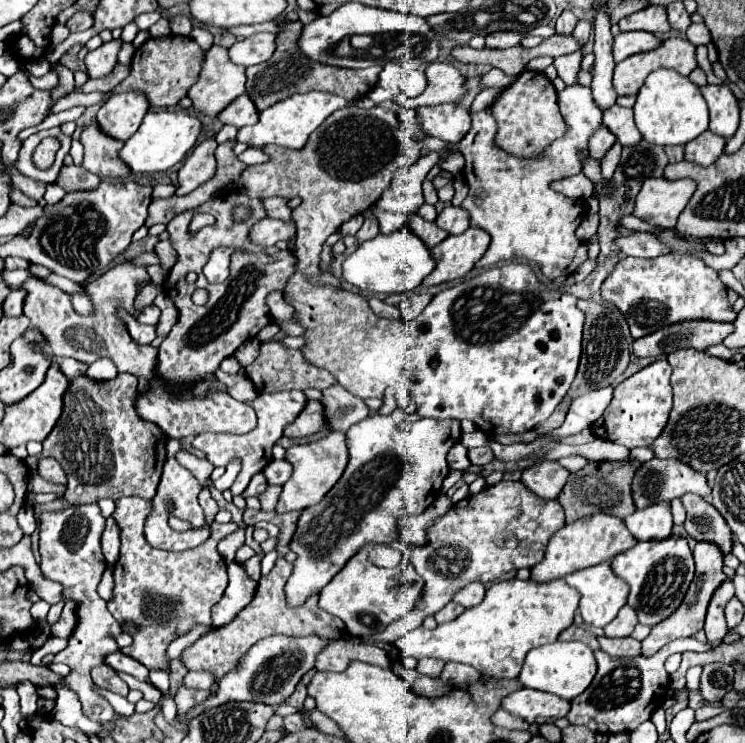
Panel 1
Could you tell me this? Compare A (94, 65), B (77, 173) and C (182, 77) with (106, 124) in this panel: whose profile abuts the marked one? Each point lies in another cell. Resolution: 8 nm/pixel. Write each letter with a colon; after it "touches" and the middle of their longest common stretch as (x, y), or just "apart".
A: apart
B: apart
C: touches (134, 91)

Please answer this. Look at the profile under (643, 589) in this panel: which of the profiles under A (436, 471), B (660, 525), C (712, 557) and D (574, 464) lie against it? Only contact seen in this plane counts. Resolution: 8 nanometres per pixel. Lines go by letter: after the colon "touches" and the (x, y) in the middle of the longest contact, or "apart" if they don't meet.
A: apart
B: touches (654, 540)
C: touches (685, 593)
D: apart

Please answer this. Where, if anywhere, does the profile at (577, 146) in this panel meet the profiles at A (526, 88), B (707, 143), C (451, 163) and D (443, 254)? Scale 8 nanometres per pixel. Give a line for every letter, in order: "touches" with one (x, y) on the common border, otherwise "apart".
A: touches (545, 149)
B: apart
C: touches (464, 161)
D: touches (489, 241)

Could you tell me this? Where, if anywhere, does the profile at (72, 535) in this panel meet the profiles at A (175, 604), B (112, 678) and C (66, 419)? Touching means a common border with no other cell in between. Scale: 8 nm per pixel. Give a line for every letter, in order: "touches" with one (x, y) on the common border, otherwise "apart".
A: touches (112, 614)
B: touches (91, 676)
C: touches (82, 504)

